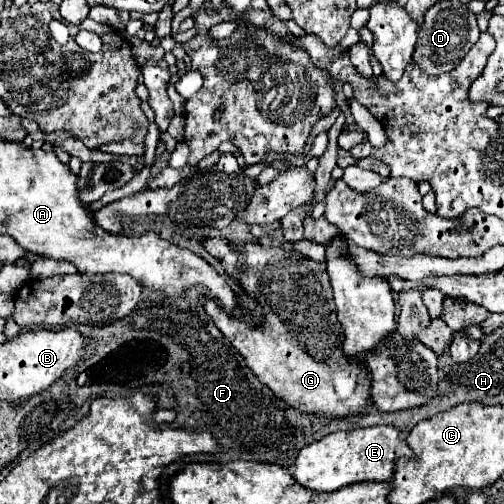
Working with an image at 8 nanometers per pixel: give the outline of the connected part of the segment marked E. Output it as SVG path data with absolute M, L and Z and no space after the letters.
M371 426L351 432L333 432L331 436L325 436L325 440L317 440L299 452L293 478L303 488L317 492L335 492L355 482L389 480L393 474L393 464L399 456L413 456L413 452L395 426Z

